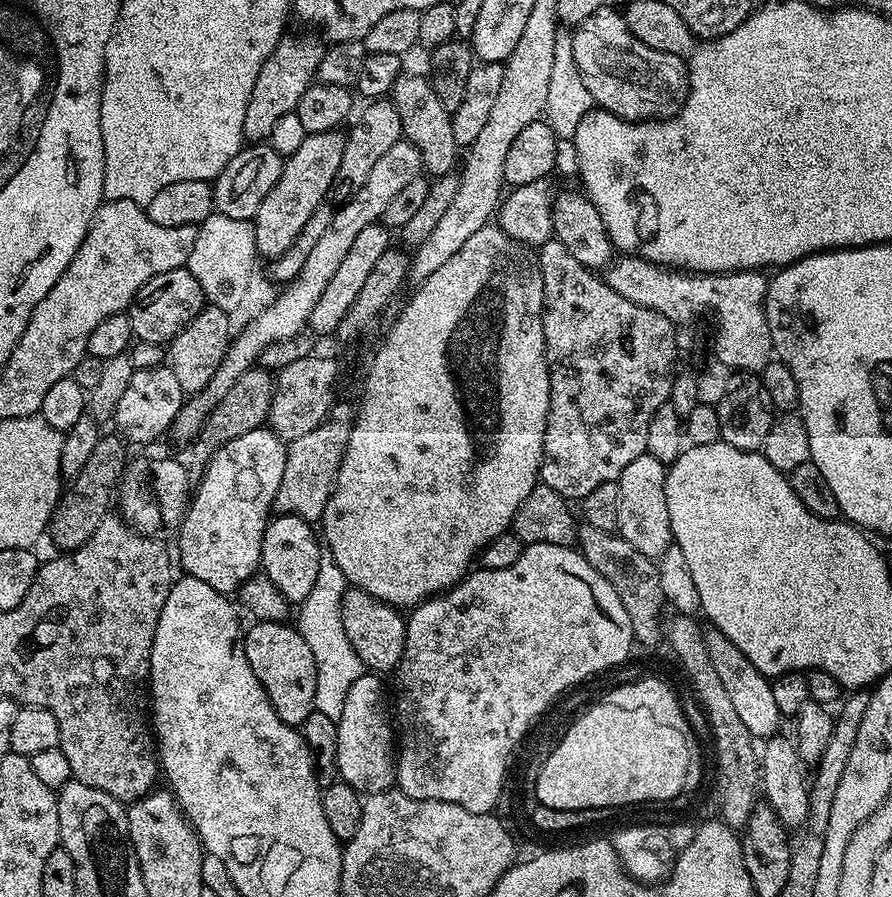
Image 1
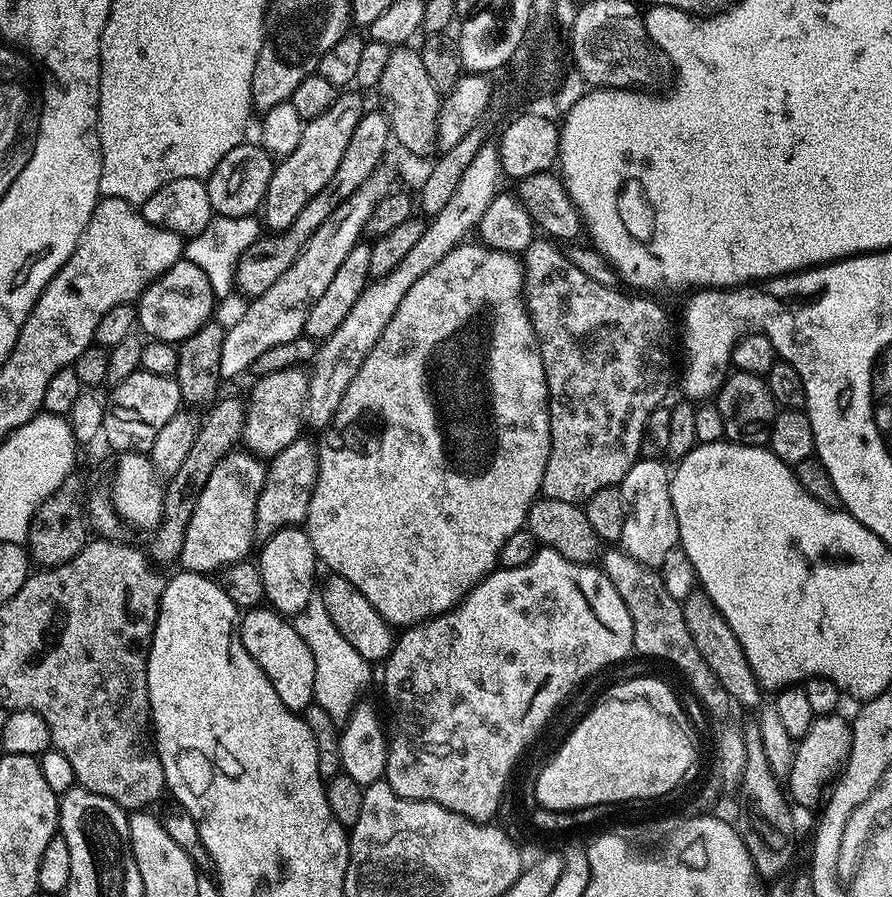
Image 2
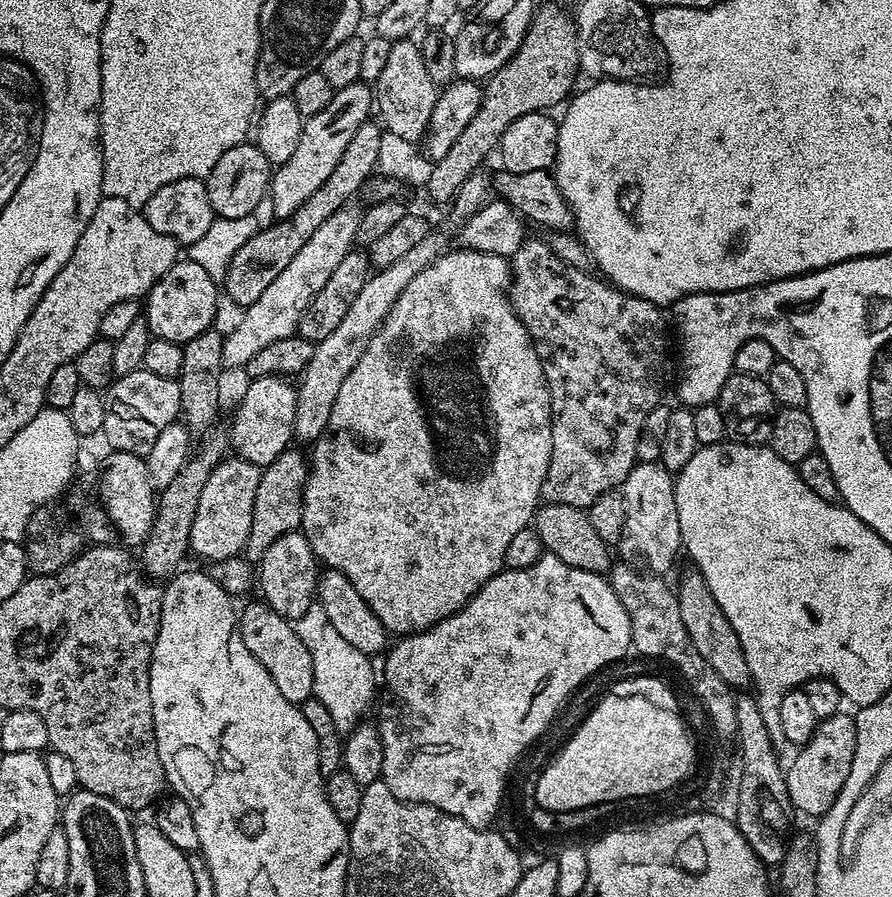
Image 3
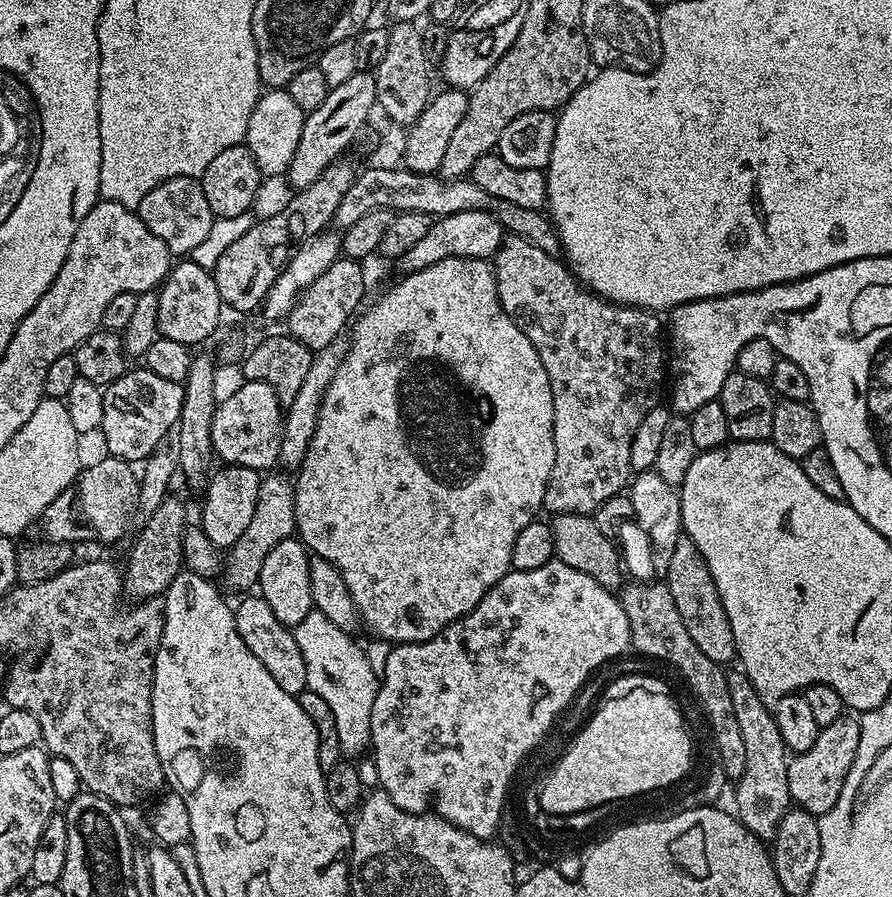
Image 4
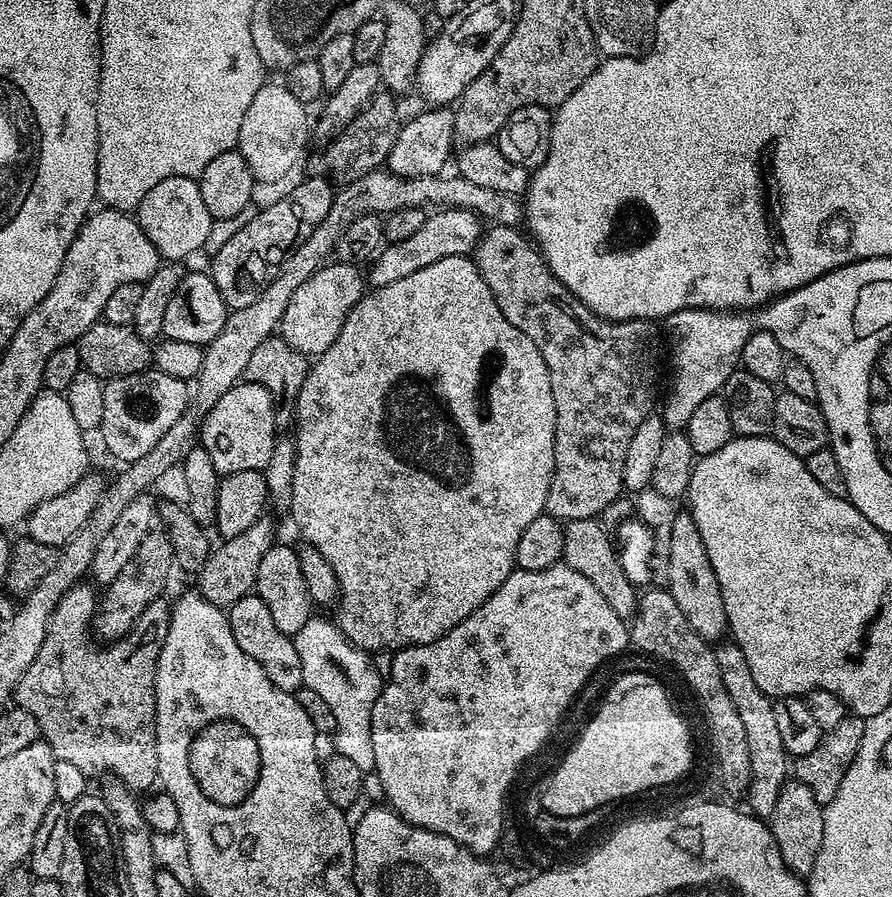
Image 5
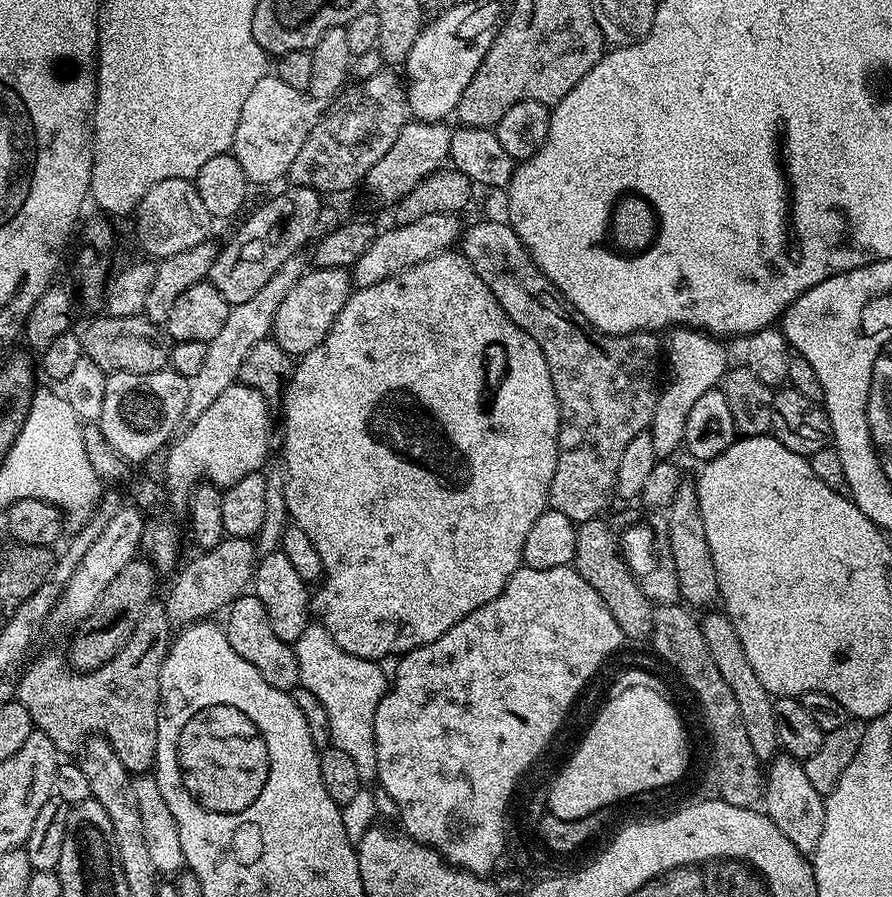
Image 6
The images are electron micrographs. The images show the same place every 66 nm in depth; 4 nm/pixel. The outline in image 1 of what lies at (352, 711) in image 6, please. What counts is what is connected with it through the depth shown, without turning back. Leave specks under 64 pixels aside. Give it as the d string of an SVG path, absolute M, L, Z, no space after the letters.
M324 554L320 557L318 579L315 580L310 594L299 601L300 621L298 627L302 638L306 638L306 646L314 653L314 666L318 670L318 686L314 686L315 711L326 714L326 718L340 720L342 706L346 706L346 694L350 694L350 686L365 675L363 662L354 654L354 646L350 646L350 638L346 638L346 630L342 626L342 594L346 581L342 570L334 562L334 558Z

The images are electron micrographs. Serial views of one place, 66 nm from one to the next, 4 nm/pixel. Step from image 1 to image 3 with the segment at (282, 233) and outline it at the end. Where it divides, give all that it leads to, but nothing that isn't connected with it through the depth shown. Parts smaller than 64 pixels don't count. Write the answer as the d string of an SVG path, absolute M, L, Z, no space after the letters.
M357 82L337 88L333 91L330 103L319 114L307 117L302 126L302 134L298 138L298 147L294 154L282 165L279 165L272 173L270 185L270 204L272 200L272 212L277 221L285 220L306 198L334 174L334 166L342 162L342 154L346 154L346 146L350 146L350 138L358 130L358 126L369 123L370 115L374 112L374 92L367 83Z

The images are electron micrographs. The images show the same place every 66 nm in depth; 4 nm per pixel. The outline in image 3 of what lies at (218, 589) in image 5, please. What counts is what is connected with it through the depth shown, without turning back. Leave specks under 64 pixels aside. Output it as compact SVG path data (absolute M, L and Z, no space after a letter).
M296 446L289 447L287 452L278 454L274 462L263 465L258 494L254 494L254 518L250 522L250 538L242 556L249 562L258 562L270 550L270 542L282 538L282 534L294 532L300 528L302 506L304 505L304 483L308 481L309 461L299 452Z

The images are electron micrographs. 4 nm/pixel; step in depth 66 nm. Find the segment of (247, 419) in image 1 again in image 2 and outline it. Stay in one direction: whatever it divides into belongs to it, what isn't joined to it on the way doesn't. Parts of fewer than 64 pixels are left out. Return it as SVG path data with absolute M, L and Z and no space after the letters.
M236 396L218 400L211 405L213 408L208 413L203 413L198 438L194 438L194 447L186 453L182 466L171 473L169 480L172 481L167 481L164 491L164 518L150 541L150 556L157 565L164 566L171 560L172 563L179 561L182 542L186 542L186 526L190 526L194 506L198 506L198 494L202 494L202 486L206 486L210 474L214 474L214 466L218 466L218 462L222 462L222 458L241 443L248 414L245 401L240 401Z

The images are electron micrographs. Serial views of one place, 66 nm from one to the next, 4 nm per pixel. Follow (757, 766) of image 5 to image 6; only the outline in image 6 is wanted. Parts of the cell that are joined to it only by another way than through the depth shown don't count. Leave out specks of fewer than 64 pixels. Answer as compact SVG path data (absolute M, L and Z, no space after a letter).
M723 611L711 612L707 613L708 617L700 620L702 638L706 638L706 650L710 650L710 659L714 661L714 666L718 666L718 674L722 674L726 686L730 686L730 691L734 693L754 754L761 762L771 761L780 748L778 729L774 723L774 697L768 693L766 686L762 686L762 682L758 682L758 674L754 674L750 661L746 659L746 650L742 650L742 642L738 638L738 630L734 630L734 622L730 622Z

